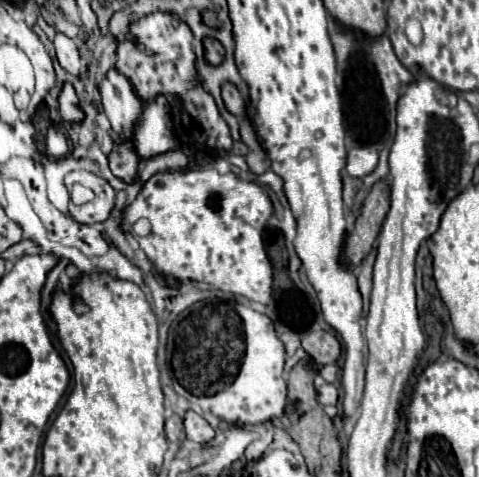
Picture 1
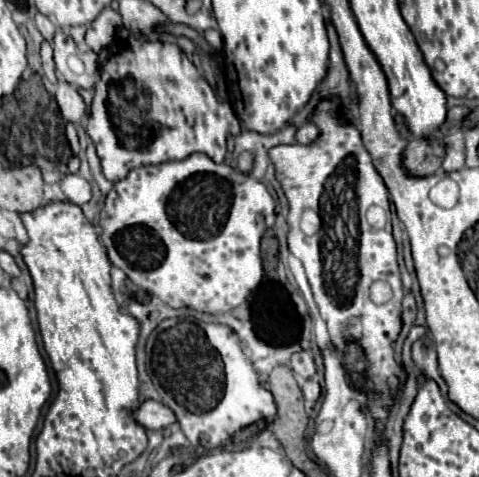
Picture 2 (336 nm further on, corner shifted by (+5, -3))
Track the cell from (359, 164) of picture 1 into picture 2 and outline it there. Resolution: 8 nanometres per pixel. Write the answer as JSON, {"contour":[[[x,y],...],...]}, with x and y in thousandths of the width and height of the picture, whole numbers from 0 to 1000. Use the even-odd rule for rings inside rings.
{"contour":[[[641,256],[620,273],[620,298],[624,302],[653,302],[666,289],[666,268],[653,256]]]}

